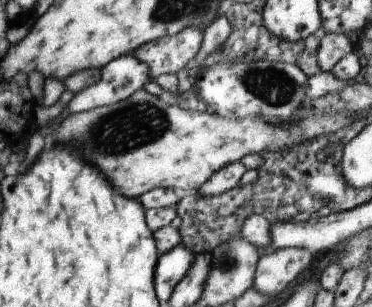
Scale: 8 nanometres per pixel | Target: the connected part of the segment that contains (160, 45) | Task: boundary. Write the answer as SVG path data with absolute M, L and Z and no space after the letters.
M186 27L180 33L142 45L132 53L149 68L149 81L164 74L178 74L198 54L204 33L198 27Z

